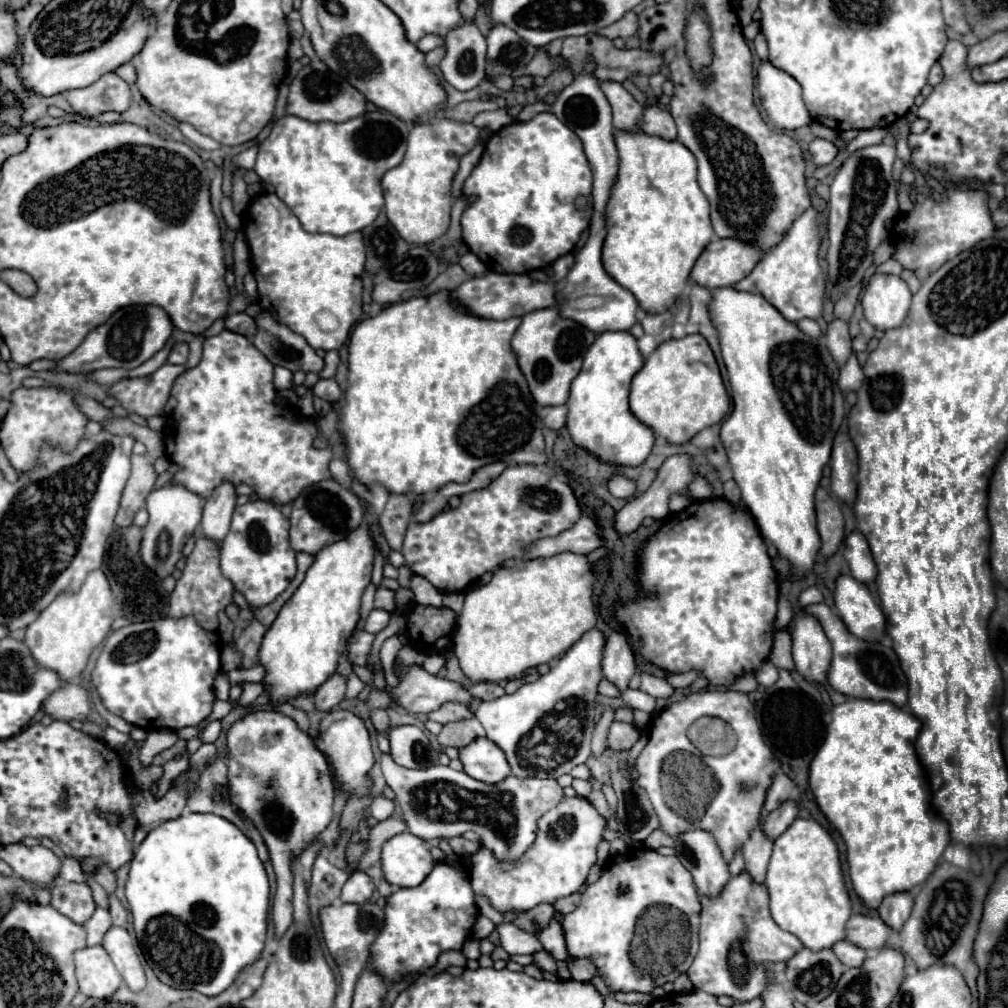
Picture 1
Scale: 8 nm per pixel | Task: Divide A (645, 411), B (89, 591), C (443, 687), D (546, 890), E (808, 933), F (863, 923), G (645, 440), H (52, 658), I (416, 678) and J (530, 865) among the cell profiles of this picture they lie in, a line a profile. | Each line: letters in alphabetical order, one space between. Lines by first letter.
A
B H
C I
D J
E
F
G

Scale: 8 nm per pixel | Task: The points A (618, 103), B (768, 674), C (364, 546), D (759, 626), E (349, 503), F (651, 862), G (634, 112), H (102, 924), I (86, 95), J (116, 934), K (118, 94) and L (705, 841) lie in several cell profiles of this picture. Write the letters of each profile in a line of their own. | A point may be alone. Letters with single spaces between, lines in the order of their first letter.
A G
B
C
D
E
F
H
I K
J
L

